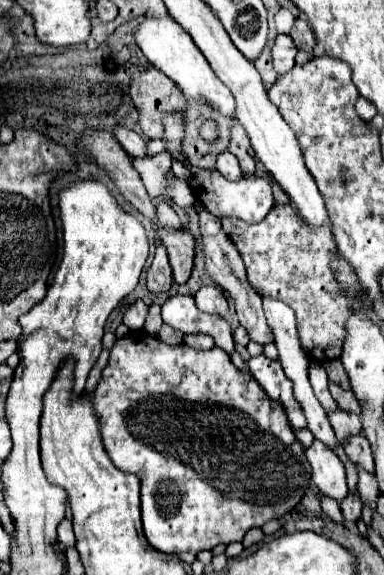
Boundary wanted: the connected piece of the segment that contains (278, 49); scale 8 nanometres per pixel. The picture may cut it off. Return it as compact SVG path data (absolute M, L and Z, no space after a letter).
M277 35L273 45L273 67L277 73L287 73L295 65L297 47L289 35Z

